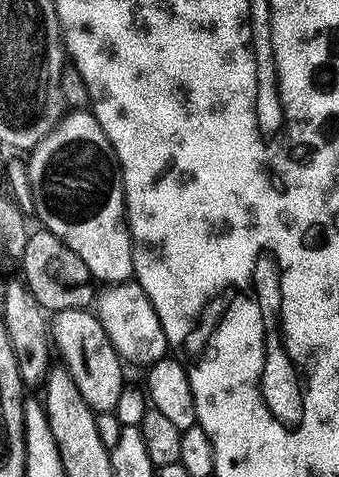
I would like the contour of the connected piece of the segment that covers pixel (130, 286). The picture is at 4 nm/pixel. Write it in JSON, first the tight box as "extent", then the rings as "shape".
{"extent":[96,279,167,367],"shape":[[[129,279],[118,284],[107,284],[103,289],[103,293],[101,290],[96,297],[96,316],[123,362],[130,364],[131,361],[134,365],[149,367],[167,356],[164,327],[160,327],[160,319],[138,282]]]}

